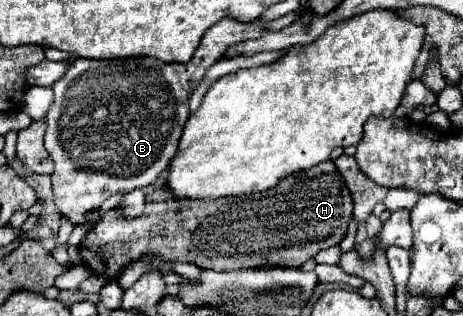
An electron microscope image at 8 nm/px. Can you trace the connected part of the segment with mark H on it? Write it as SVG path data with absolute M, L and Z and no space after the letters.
M331 160L321 162L309 170L295 172L283 178L275 188L247 198L215 198L215 200L179 200L165 186L145 198L145 210L137 218L125 218L121 208L111 208L103 218L89 230L79 246L81 262L105 280L117 280L125 268L129 268L143 254L155 254L171 262L191 262L199 268L215 272L239 270L239 268L261 268L261 266L289 266L297 268L319 250L331 248L343 240L347 226L353 220L351 196L347 192L343 176L337 172Z

